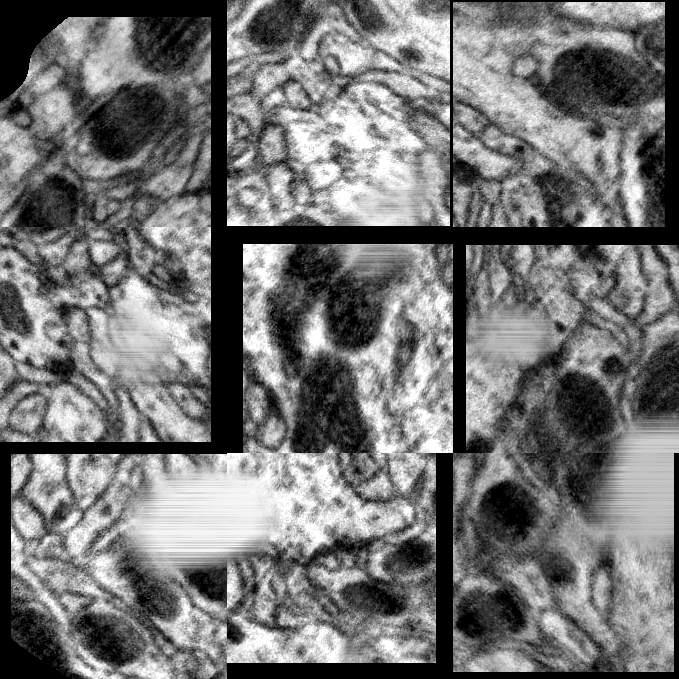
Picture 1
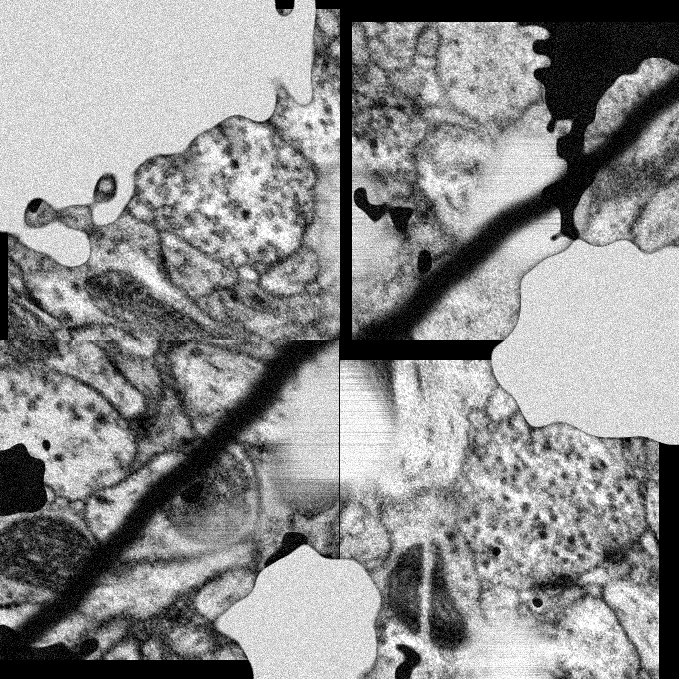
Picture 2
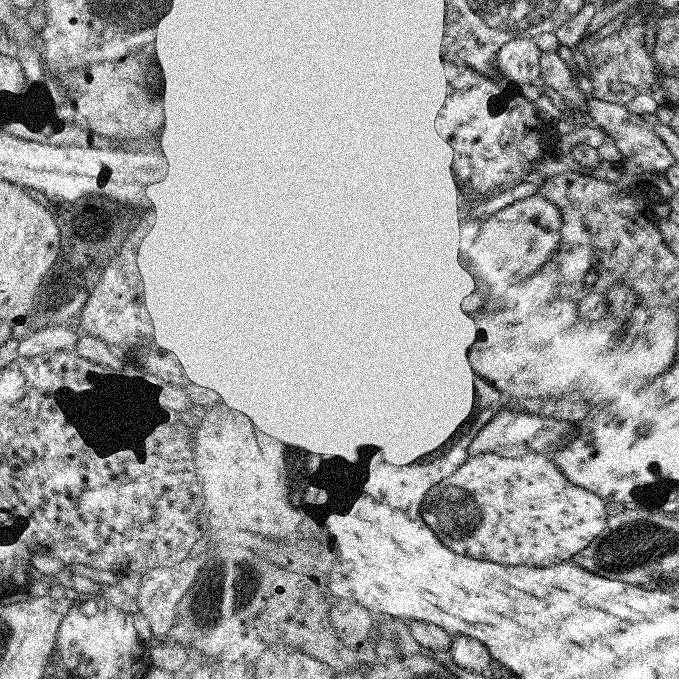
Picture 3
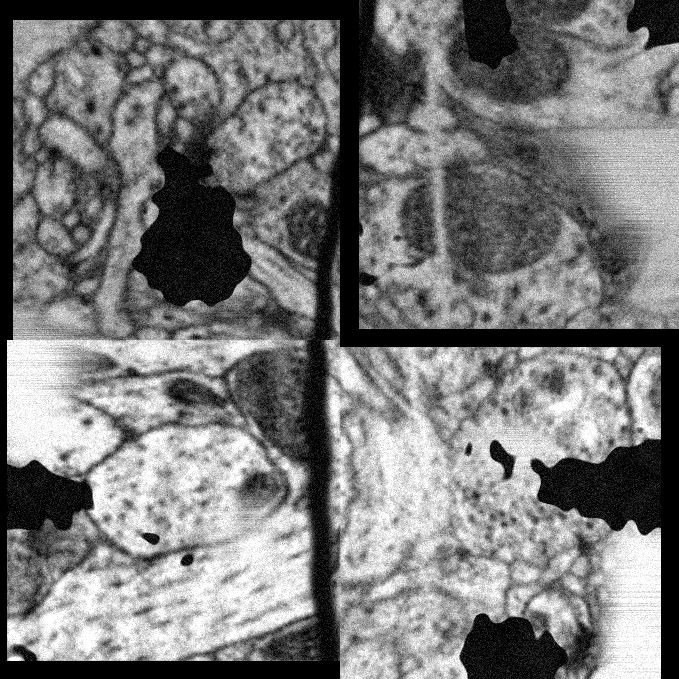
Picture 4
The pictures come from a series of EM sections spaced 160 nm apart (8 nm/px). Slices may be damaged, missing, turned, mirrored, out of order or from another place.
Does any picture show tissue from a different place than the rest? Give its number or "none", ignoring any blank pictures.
1

